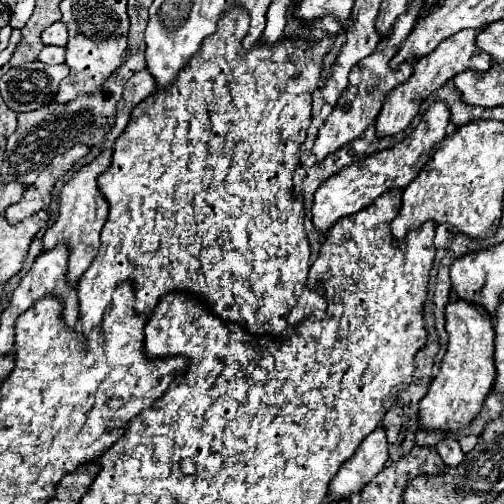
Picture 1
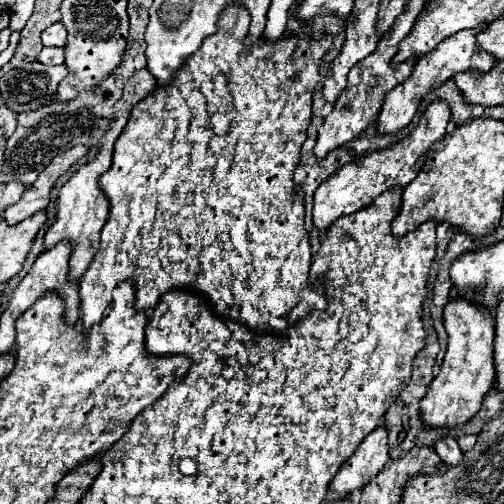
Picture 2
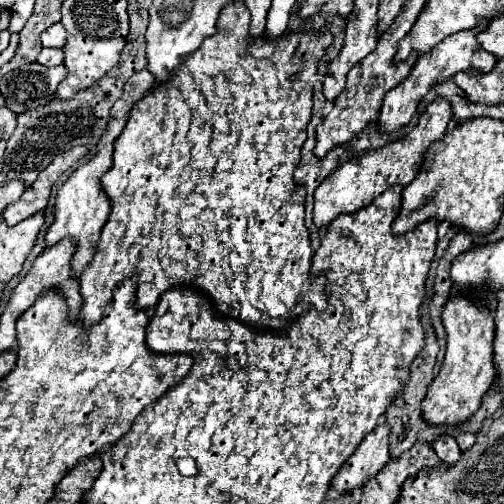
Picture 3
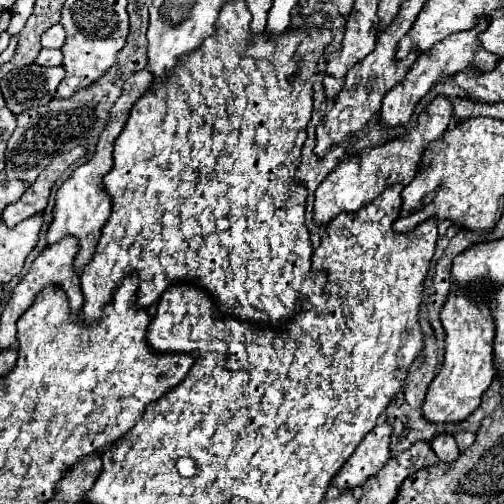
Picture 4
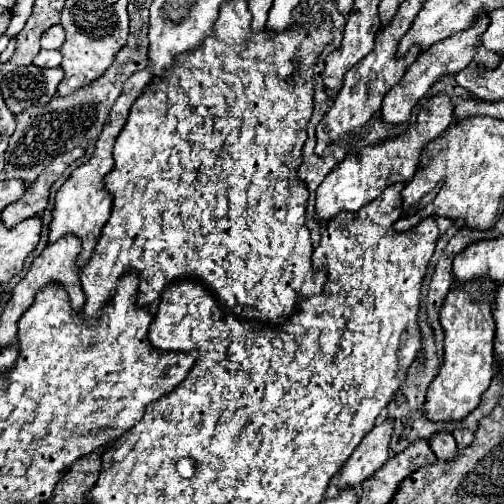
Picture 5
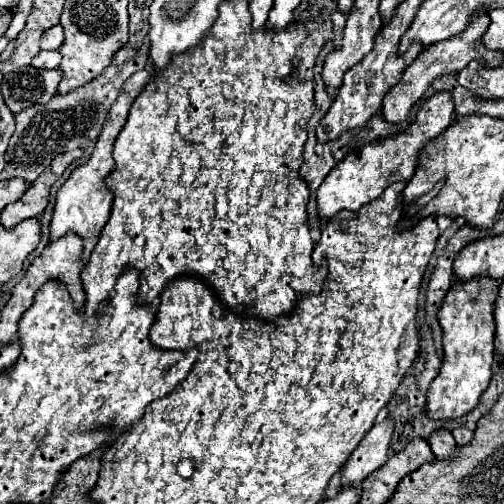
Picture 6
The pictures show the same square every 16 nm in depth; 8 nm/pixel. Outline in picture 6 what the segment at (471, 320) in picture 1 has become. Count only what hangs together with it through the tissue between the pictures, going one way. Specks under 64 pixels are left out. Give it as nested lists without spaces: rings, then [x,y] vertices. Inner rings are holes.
[[[474,278],[468,282],[454,282],[438,312],[444,330],[444,362],[438,376],[428,388],[426,416],[432,420],[458,420],[472,412],[482,392],[488,388],[494,364],[494,300],[500,282],[490,278]]]

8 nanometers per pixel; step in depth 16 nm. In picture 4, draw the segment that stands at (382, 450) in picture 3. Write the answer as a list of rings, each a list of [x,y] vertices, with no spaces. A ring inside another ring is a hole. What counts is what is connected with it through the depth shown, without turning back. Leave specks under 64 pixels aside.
[[[390,424],[376,426],[366,438],[358,444],[354,454],[346,460],[340,472],[334,478],[334,486],[338,492],[354,490],[362,486],[368,478],[372,478],[388,460],[388,442],[390,442]]]

